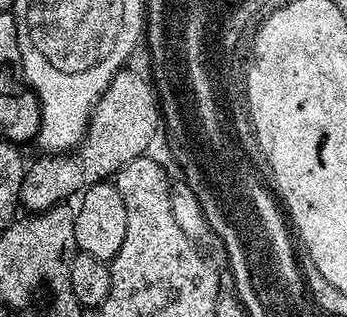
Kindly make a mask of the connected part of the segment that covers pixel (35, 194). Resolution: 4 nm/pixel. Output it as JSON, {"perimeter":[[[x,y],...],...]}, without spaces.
{"perimeter":[[[130,68],[119,70],[119,76],[113,79],[113,86],[108,86],[107,91],[101,93],[101,98],[93,106],[93,113],[89,115],[89,127],[85,130],[85,136],[81,140],[80,146],[72,152],[53,152],[48,156],[41,156],[38,162],[30,161],[28,163],[23,184],[21,185],[22,207],[26,206],[26,211],[40,212],[49,210],[52,206],[58,205],[62,200],[69,200],[74,196],[80,195],[89,189],[96,182],[106,181],[110,176],[116,175],[118,170],[122,170],[131,160],[142,157],[146,153],[148,145],[156,136],[156,128],[161,119],[158,114],[154,113],[151,86],[148,77],[143,73],[136,74]]]}

